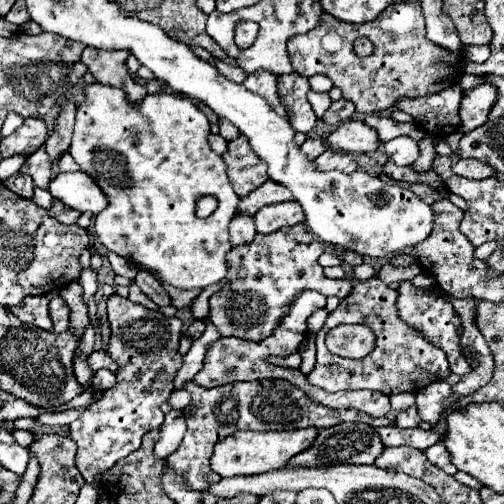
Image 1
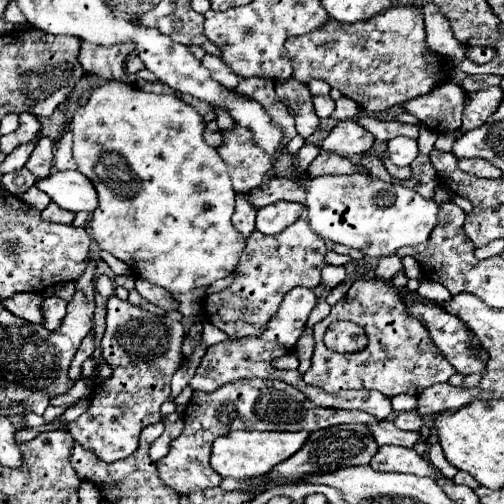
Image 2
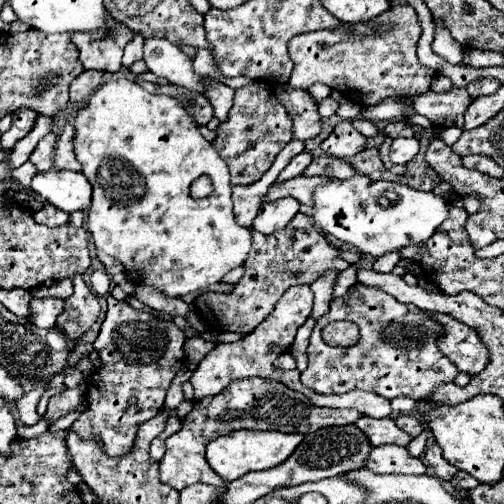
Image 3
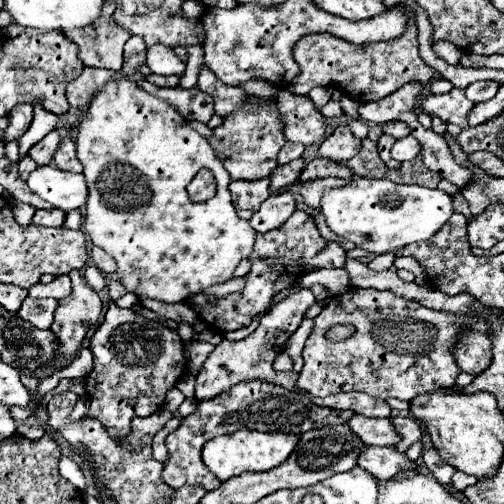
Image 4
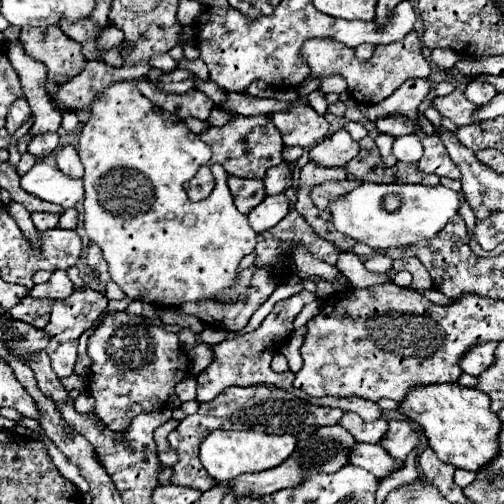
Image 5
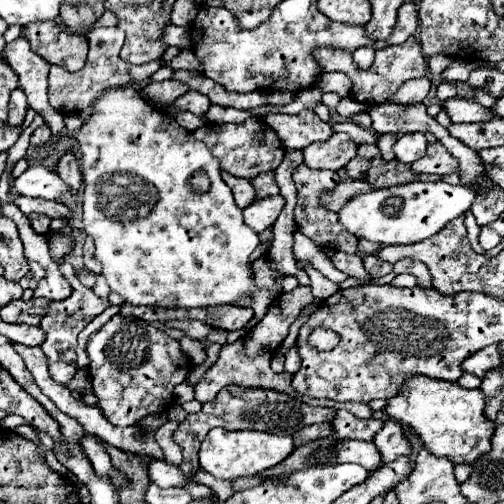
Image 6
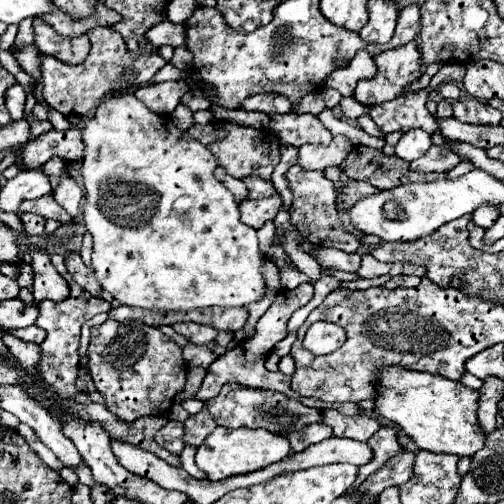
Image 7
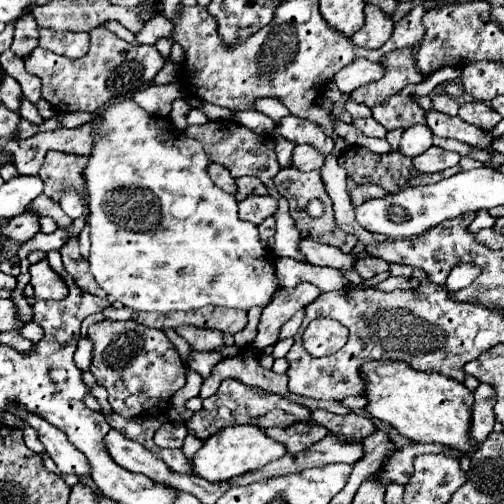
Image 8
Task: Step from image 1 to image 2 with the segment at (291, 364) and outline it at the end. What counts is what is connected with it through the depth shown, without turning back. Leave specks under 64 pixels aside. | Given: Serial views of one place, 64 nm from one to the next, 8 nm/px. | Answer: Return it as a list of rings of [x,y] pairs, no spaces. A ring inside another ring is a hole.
[[[288,352],[288,354],[284,354],[284,356],[280,356],[280,358],[276,358],[274,362],[272,362],[272,366],[274,368],[280,368],[280,370],[290,370],[290,368],[298,368],[298,358],[292,354],[292,352]]]

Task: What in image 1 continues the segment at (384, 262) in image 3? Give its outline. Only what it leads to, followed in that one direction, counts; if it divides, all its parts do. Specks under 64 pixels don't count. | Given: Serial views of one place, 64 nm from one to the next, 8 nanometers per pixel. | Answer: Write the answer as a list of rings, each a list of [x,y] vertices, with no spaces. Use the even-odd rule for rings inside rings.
[[[390,260],[386,264],[382,264],[382,268],[378,270],[378,278],[386,284],[392,284],[392,282],[402,282],[404,280],[411,280],[422,272],[422,268],[417,261],[415,261],[409,267],[396,267]]]

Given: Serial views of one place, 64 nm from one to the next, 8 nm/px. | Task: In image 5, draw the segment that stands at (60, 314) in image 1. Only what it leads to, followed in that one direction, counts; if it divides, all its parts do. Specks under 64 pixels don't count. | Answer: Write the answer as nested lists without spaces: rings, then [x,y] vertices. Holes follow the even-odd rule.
[[[26,296],[24,300],[20,300],[20,304],[6,310],[6,316],[14,318],[14,320],[22,320],[26,324],[32,324],[34,328],[44,328],[48,324],[52,304],[54,302],[50,298]]]

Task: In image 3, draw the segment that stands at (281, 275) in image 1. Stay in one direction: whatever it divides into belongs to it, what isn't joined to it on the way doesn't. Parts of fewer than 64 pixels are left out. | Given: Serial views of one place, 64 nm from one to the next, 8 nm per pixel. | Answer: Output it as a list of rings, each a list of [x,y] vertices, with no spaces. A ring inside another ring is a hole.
[[[298,212],[286,228],[274,234],[252,232],[252,250],[246,258],[246,272],[230,294],[204,292],[194,300],[194,310],[200,320],[218,332],[252,332],[274,310],[280,296],[298,284],[312,284],[320,274],[332,268],[348,268],[350,264],[340,258],[340,248],[332,246],[312,224],[312,218]]]

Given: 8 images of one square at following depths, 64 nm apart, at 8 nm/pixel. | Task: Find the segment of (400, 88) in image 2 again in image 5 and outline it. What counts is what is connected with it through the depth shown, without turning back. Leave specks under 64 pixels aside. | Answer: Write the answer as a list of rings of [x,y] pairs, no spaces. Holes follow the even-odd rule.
[[[410,32],[404,40],[388,44],[388,46],[378,46],[374,50],[374,56],[368,62],[360,62],[354,56],[354,50],[334,42],[334,40],[310,40],[302,48],[302,56],[308,60],[308,66],[312,74],[298,86],[300,94],[310,94],[320,86],[320,80],[330,76],[330,74],[340,74],[348,82],[348,90],[354,102],[358,104],[378,104],[384,98],[388,98],[394,90],[398,90],[408,78],[428,78],[430,76],[430,62],[424,58],[422,44],[416,32]]]

